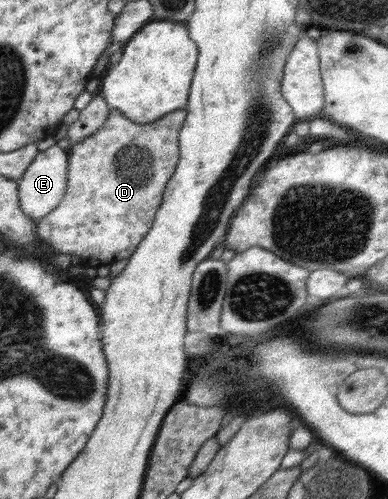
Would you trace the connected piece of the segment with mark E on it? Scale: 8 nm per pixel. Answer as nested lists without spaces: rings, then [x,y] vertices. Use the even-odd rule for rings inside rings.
[[[57,144],[38,152],[35,159],[28,165],[19,182],[20,208],[29,217],[40,220],[51,213],[61,201],[67,189],[68,150],[61,149]]]

